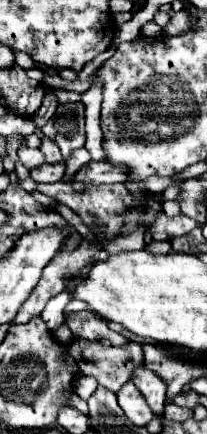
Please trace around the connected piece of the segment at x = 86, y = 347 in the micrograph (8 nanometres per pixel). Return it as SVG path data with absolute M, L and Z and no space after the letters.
M74 341L68 353L76 359L78 369L84 375L96 377L96 381L112 393L132 379L132 371L144 365L144 351L140 343L128 343L128 347L106 347L96 341Z

